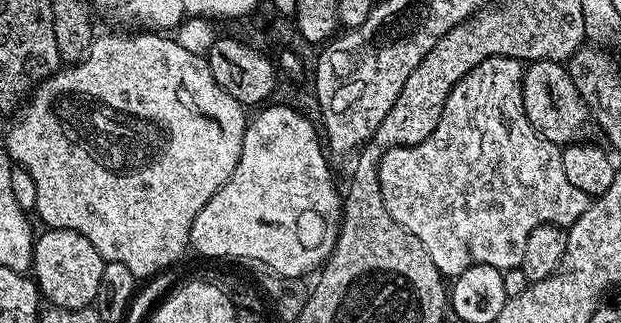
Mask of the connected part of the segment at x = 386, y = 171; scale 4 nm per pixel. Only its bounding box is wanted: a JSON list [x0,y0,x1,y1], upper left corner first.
[379,57,590,279]

